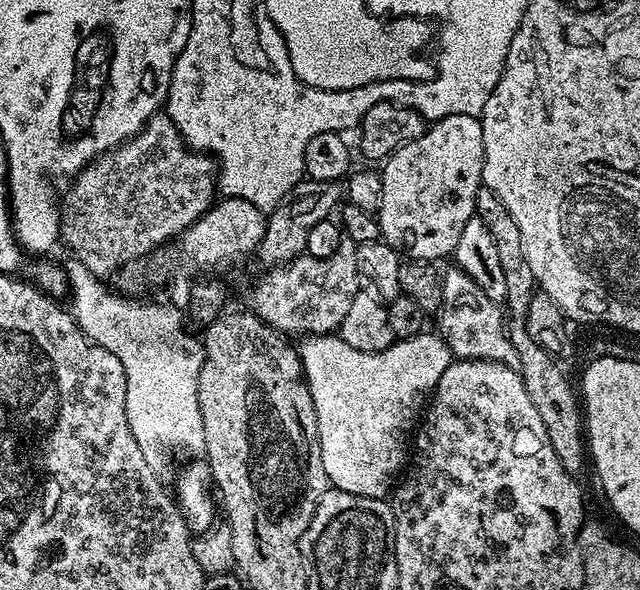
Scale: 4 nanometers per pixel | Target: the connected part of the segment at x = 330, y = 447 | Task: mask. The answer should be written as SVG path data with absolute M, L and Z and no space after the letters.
M336 333L310 335L301 342L304 344L299 344L298 354L300 366L304 369L304 382L308 384L310 397L314 401L318 450L329 484L335 490L371 499L384 499L389 494L392 474L406 463L403 431L413 426L426 400L438 385L438 377L442 377L442 373L446 373L446 369L454 362L452 350L439 334L428 334L397 339L386 350L374 353L350 349L350 345L346 345L346 341L342 341Z

